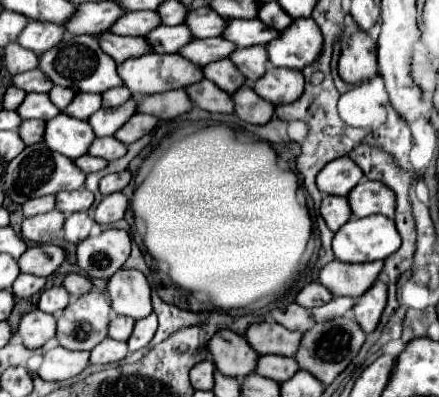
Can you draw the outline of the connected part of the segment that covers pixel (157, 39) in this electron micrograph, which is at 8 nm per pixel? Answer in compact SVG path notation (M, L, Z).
M185 24L181 26L157 26L153 32L149 32L149 36L145 36L145 40L149 40L149 44L153 44L151 52L155 54L173 54L177 52L181 46L185 46L187 42L191 42L191 32Z

